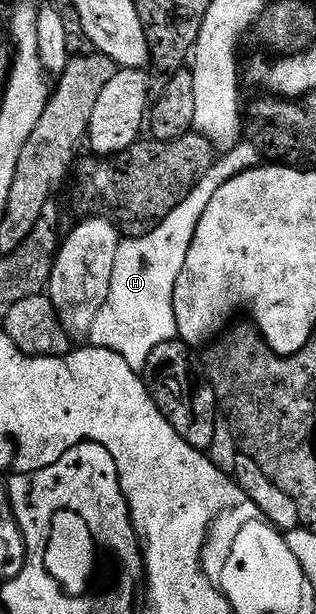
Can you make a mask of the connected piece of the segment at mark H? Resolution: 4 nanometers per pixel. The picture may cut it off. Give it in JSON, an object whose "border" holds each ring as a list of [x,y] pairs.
{"border":[[[244,138],[239,144],[228,149],[216,159],[215,165],[201,178],[190,196],[180,203],[167,218],[152,232],[144,236],[123,238],[117,250],[117,260],[113,267],[112,285],[109,287],[108,301],[102,306],[97,320],[93,323],[90,343],[97,348],[108,348],[121,354],[136,370],[147,367],[149,354],[165,342],[176,339],[177,318],[173,310],[173,290],[177,278],[183,272],[197,222],[205,214],[205,206],[237,174],[258,168],[261,164],[259,147]]]}

